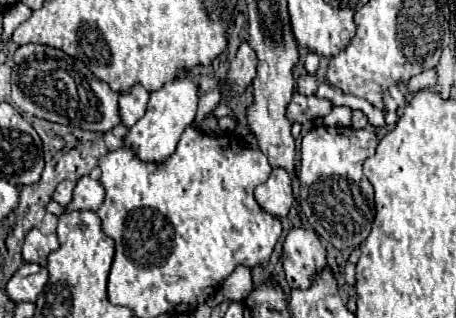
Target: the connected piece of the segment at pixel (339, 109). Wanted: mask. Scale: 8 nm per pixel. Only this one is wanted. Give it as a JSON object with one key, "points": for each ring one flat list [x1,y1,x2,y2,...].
{"points":[[334,106,330,114,324,116,326,126,350,126,352,110,348,106]]}

